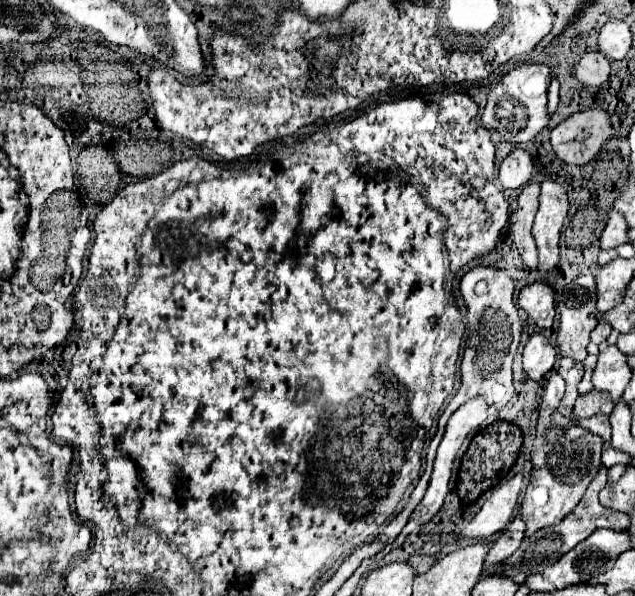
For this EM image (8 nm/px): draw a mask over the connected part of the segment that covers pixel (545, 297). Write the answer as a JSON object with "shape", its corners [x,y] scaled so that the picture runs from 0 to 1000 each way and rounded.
{"shape":[[[843,471],[830,482],[824,482],[814,508],[849,552],[865,552],[871,545],[874,492],[861,475]]]}

